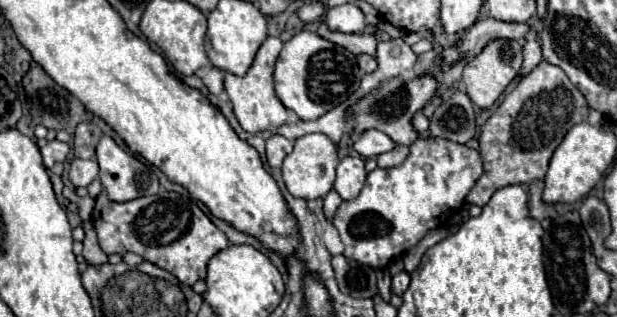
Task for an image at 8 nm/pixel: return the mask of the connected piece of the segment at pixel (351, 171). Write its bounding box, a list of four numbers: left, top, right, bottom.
[333,156,365,200]

